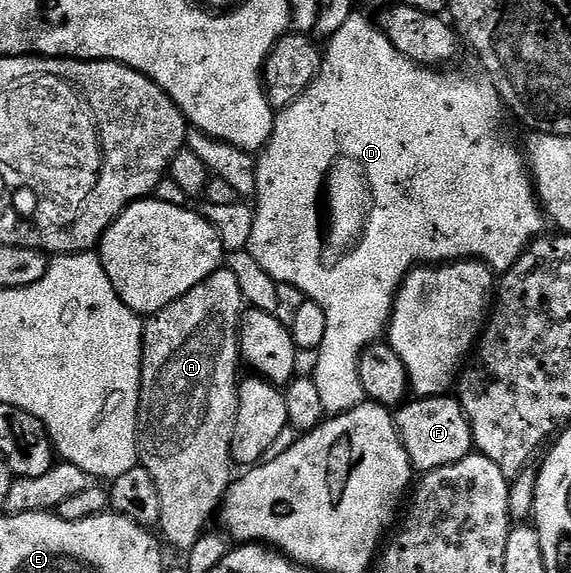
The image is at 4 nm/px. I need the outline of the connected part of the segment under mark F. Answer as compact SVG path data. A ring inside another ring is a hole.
M440 396L411 400L398 407L393 417L399 430L399 439L403 442L405 452L409 452L409 460L416 471L445 468L449 464L457 464L457 460L465 460L465 456L473 453L471 425L458 397Z

